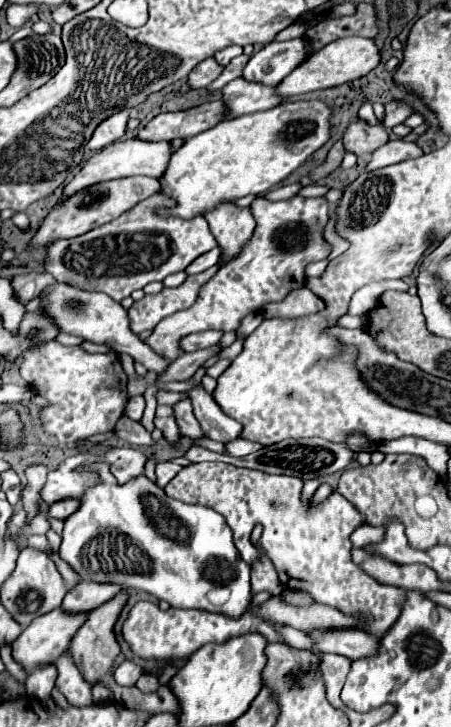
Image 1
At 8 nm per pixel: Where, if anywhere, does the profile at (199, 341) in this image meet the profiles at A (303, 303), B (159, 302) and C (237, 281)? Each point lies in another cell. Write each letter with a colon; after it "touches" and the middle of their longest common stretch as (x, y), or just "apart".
A: apart
B: apart
C: touches (197, 332)

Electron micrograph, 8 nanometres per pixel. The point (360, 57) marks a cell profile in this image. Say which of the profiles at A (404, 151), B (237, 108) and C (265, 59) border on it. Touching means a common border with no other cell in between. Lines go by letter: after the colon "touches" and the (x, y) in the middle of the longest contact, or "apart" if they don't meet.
A: apart
B: touches (279, 94)
C: touches (292, 70)

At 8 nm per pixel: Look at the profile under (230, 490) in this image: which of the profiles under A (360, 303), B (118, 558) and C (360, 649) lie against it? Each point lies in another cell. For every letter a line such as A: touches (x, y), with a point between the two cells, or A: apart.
A: apart
B: touches (219, 513)
C: touches (369, 633)

